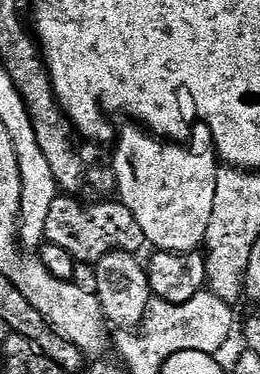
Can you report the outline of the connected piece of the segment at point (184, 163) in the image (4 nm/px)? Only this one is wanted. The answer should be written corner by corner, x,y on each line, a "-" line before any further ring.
128,125
132,126
126,127
120,134
120,143
116,146
116,161
114,161
117,174
115,193
119,201
123,202
126,208
130,208
130,212
134,212
134,220
138,220
142,228
145,243
152,245
153,242
156,250
169,250
175,254
199,251
204,244
210,216
214,214
217,159
207,158
204,154
195,154
194,151
187,150
184,144
165,140
139,125

